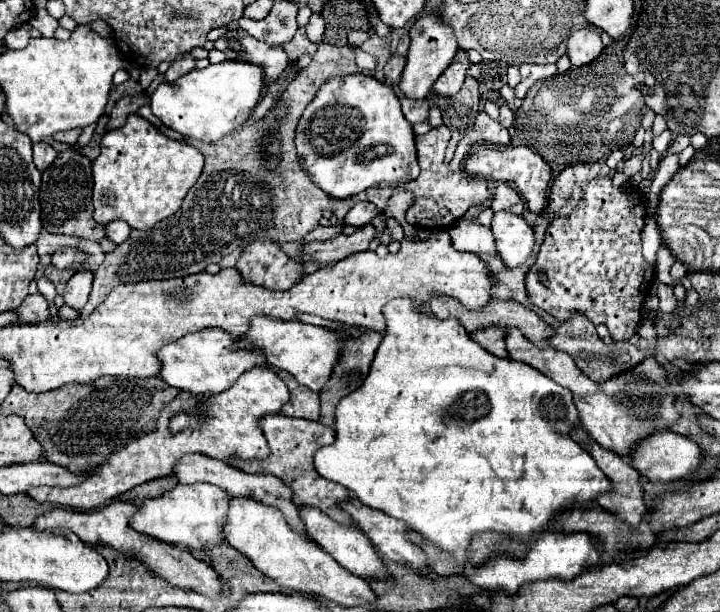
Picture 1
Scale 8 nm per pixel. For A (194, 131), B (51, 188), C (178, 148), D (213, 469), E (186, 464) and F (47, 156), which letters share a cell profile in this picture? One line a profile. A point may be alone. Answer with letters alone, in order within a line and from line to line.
A
B
C
D E
F

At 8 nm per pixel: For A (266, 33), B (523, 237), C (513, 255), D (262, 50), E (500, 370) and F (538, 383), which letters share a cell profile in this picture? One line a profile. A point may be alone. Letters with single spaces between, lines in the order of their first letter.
A
B C
D
E F

